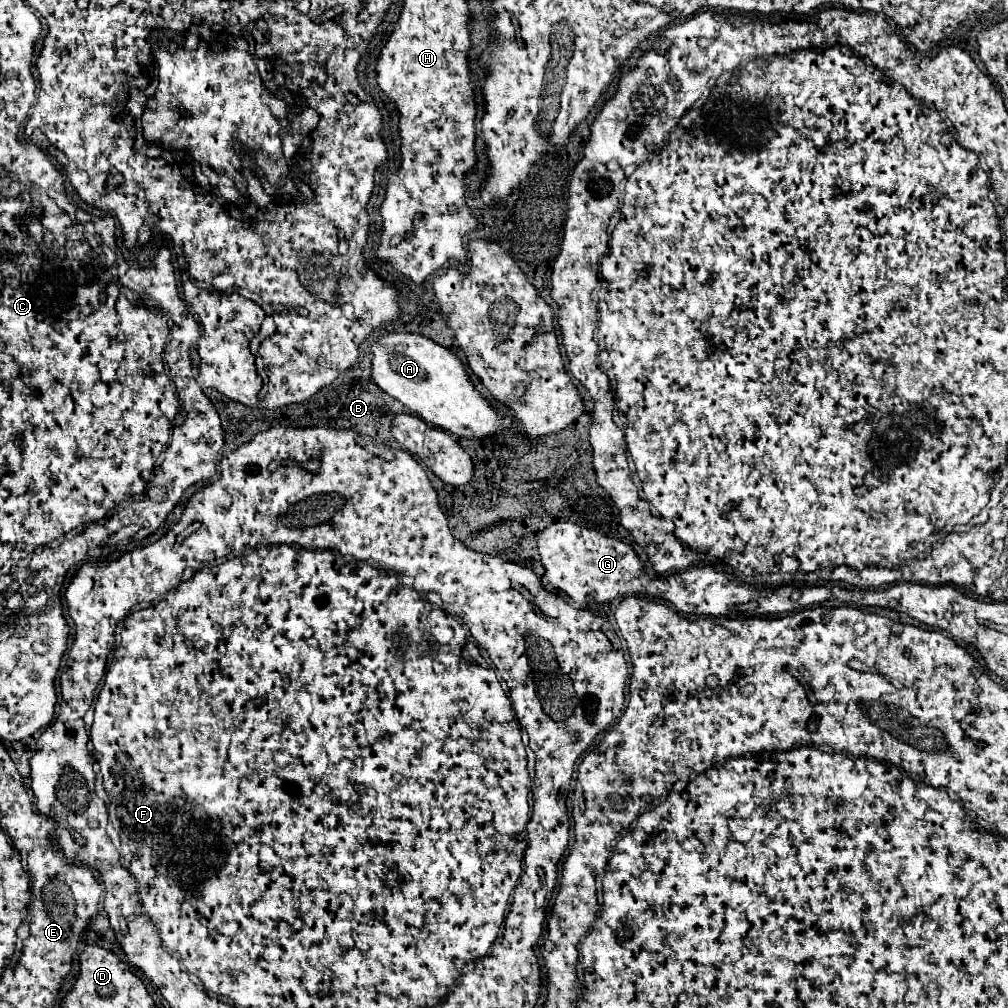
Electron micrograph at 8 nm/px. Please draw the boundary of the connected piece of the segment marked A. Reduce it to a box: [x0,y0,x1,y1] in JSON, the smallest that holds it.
[372,332,512,438]

